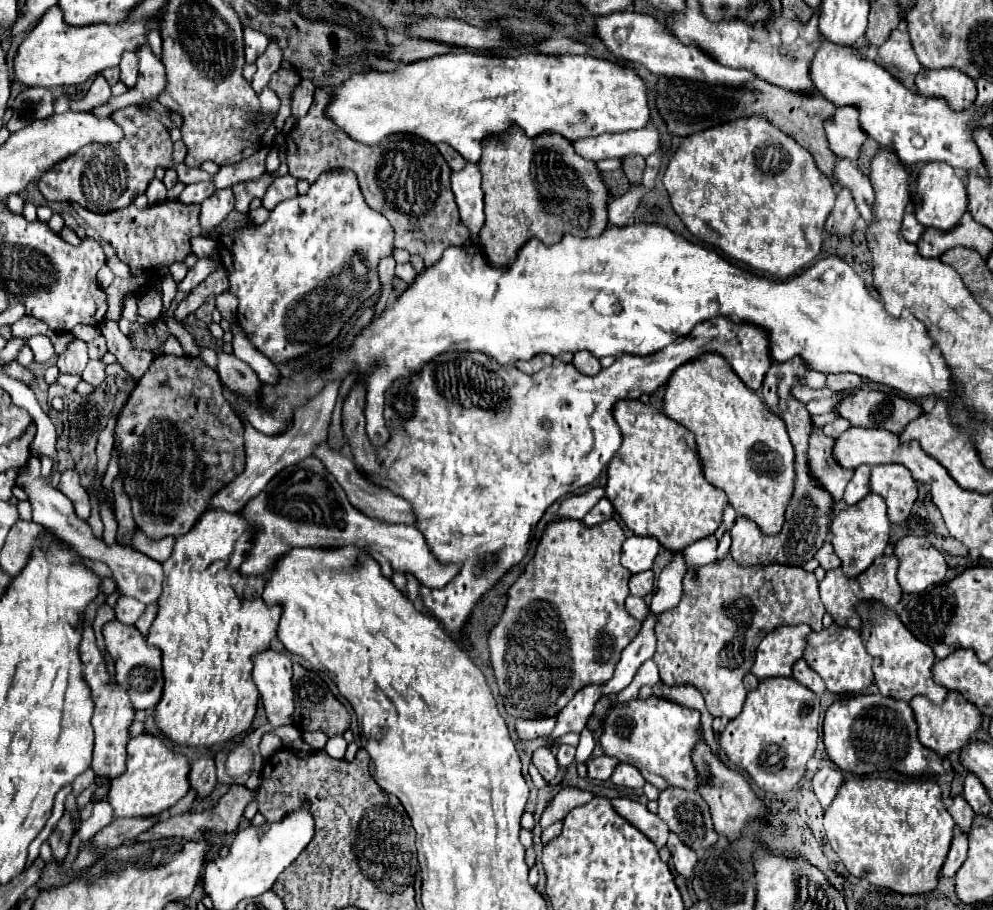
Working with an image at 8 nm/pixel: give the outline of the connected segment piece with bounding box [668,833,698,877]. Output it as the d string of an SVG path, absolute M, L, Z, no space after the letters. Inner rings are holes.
M670 833L670 837L668 837L668 849L670 849L670 853L672 853L672 861L674 861L674 867L676 867L676 871L680 873L680 875L684 875L684 877L690 877L690 873L692 873L692 869L694 869L694 865L696 865L696 853L690 849L690 847L686 847L680 839L678 839L678 835L672 835Z

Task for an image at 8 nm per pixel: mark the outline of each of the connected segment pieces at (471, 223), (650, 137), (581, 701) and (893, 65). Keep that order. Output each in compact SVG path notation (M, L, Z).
M468 163L462 171L452 173L452 191L456 195L456 205L460 209L462 223L470 229L472 237L478 237L478 231L484 225L484 193L480 189L480 169L474 163Z
M648 125L638 131L578 139L578 141L574 141L574 149L584 159L602 161L602 159L626 157L626 155L648 157L648 155L660 151L660 143L662 143L660 131L654 125Z
M604 685L584 687L582 691L578 691L578 695L574 695L574 699L558 713L558 723L548 737L548 745L556 737L562 737L566 733L580 733L586 727L586 721L592 715L596 701L602 697L602 687Z
M894 29L890 33L890 39L878 49L876 63L886 67L898 79L916 75L922 69L918 55L914 55L914 47L910 47L910 37L902 29Z

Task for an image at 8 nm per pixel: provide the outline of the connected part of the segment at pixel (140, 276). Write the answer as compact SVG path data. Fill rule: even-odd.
M162 201L156 205L150 205L146 209L136 209L134 205L124 207L122 211L110 211L106 215L98 215L92 211L86 211L84 207L78 207L78 203L72 203L76 213L94 229L102 239L106 239L116 255L130 265L134 277L132 281L124 279L114 279L108 289L104 289L106 299L108 299L108 313L106 319L118 321L122 313L122 299L128 293L138 293L150 277L156 273L158 267L170 267L174 261L184 261L186 255L190 253L190 239L196 235L202 235L198 215L200 215L200 205L184 205L180 201Z

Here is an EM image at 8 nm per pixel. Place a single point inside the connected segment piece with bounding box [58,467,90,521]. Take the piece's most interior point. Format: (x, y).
(69, 484)

